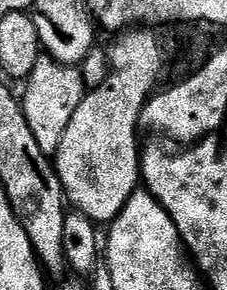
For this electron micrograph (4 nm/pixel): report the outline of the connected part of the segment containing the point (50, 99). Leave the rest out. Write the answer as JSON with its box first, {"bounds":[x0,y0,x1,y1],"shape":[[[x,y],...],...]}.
{"bounds":[22,54,86,158],"shape":[[[41,54],[38,66],[34,66],[23,88],[22,103],[26,122],[30,122],[30,130],[34,133],[34,139],[38,141],[38,147],[49,158],[55,157],[58,146],[62,146],[62,134],[66,134],[66,126],[70,126],[74,110],[82,106],[86,95],[80,69],[75,64],[59,64],[51,56]]]}

